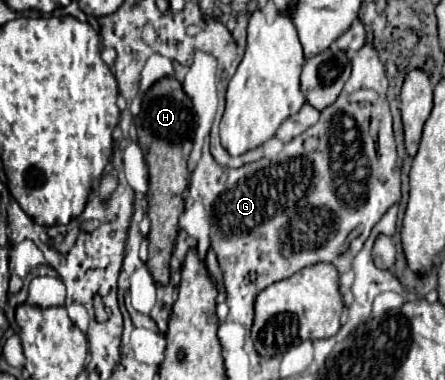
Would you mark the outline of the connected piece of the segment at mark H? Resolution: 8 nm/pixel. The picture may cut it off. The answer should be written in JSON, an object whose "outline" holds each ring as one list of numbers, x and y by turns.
{"outline":[[165,77,157,81,143,97,141,113,135,117,137,127,137,143,145,153,145,161,149,165,149,219,151,219,151,231,149,231,149,259,147,267,153,275,153,279,159,285,169,283,169,261,175,247,175,239,179,233,179,215,183,213,185,201,183,191,189,185,189,153,193,147,191,135,195,133,195,113,191,99,183,91,181,83,175,77]]}

